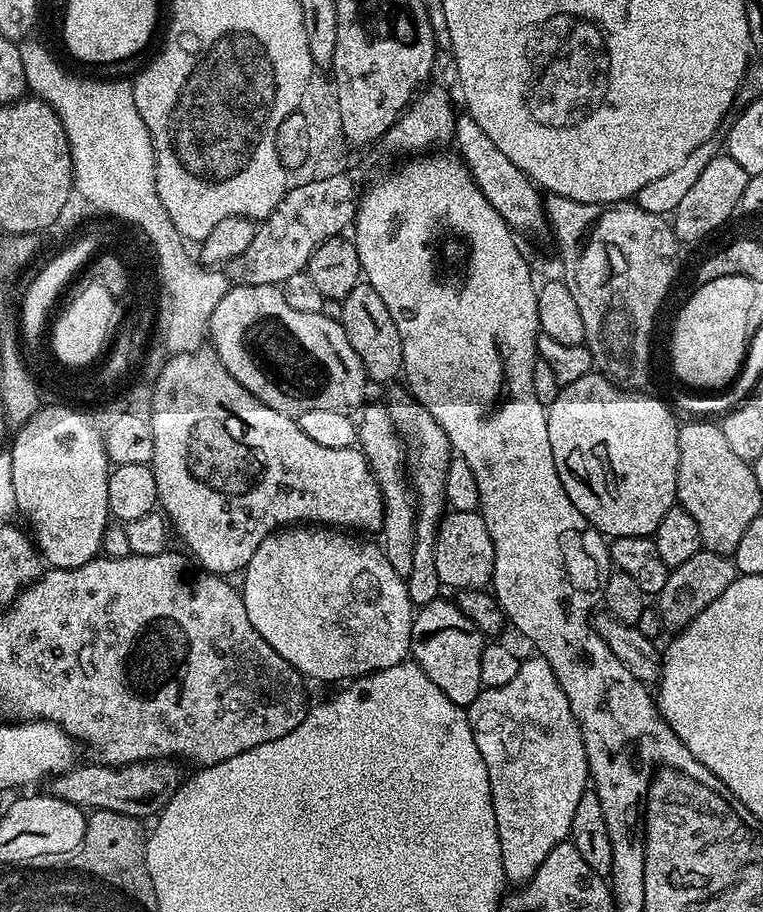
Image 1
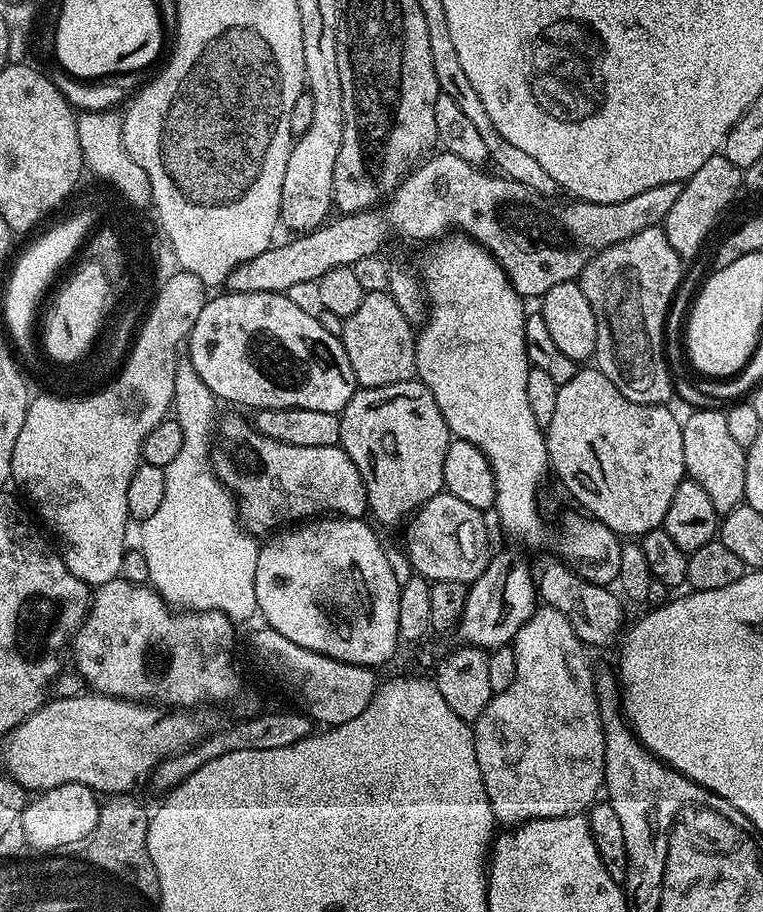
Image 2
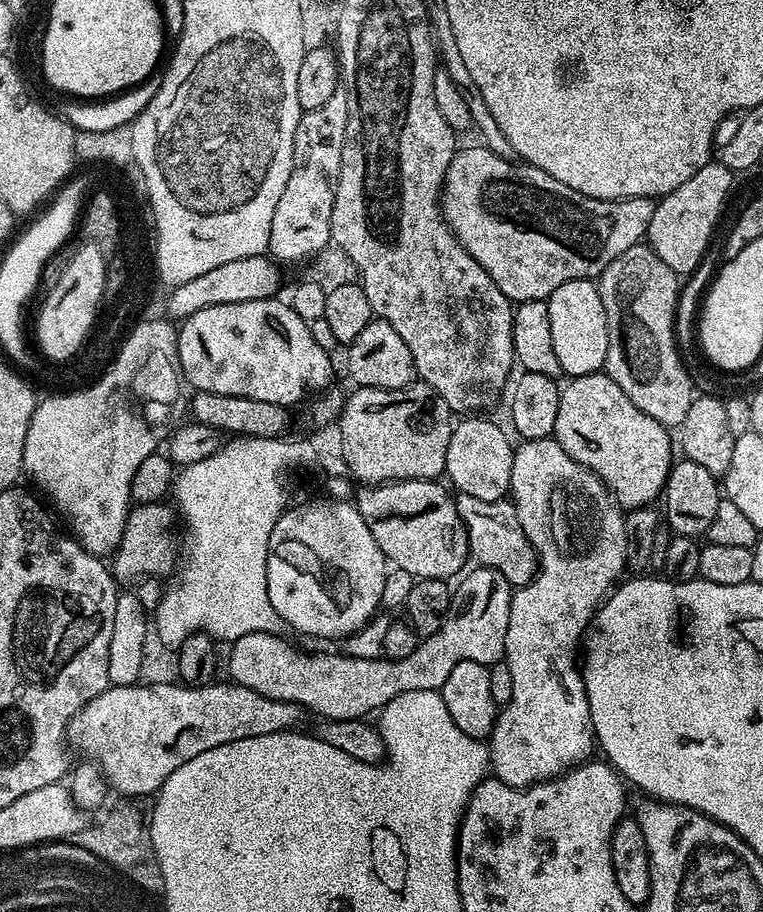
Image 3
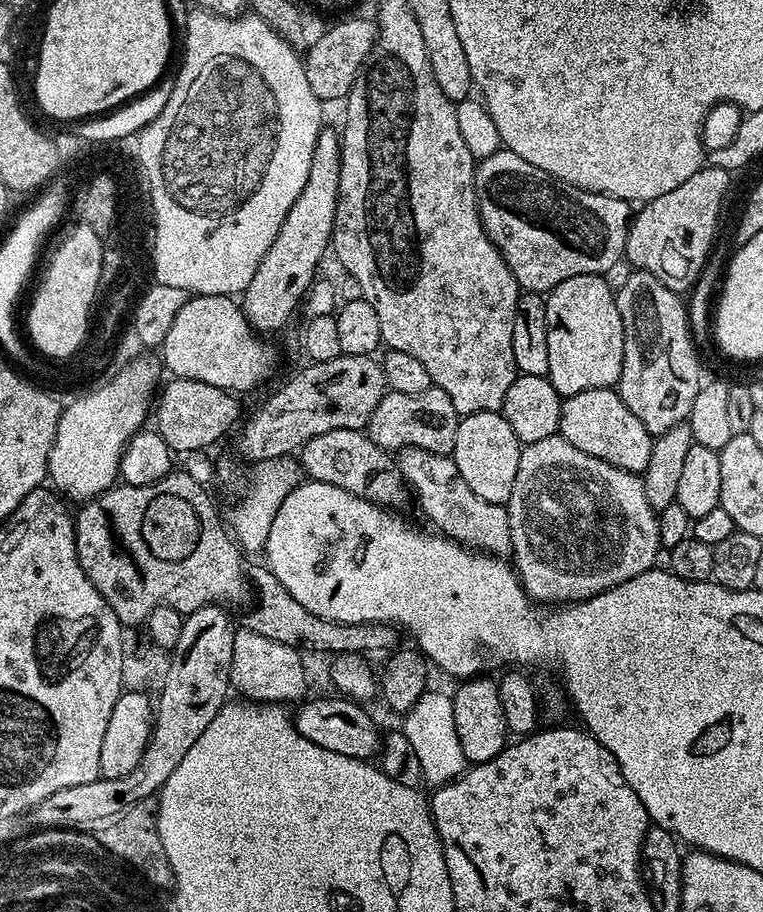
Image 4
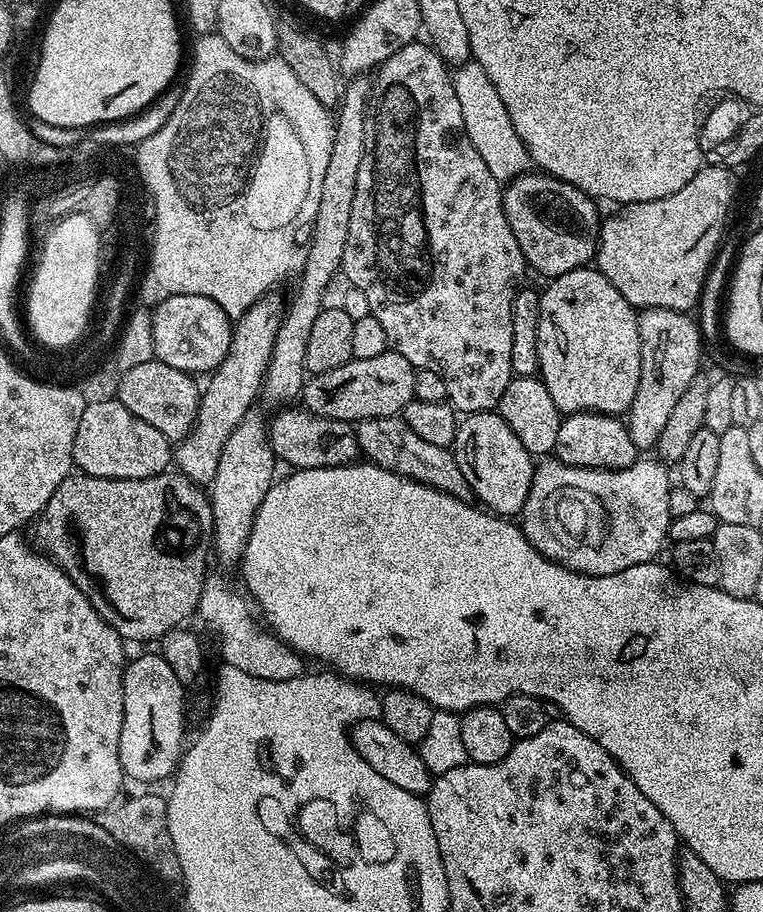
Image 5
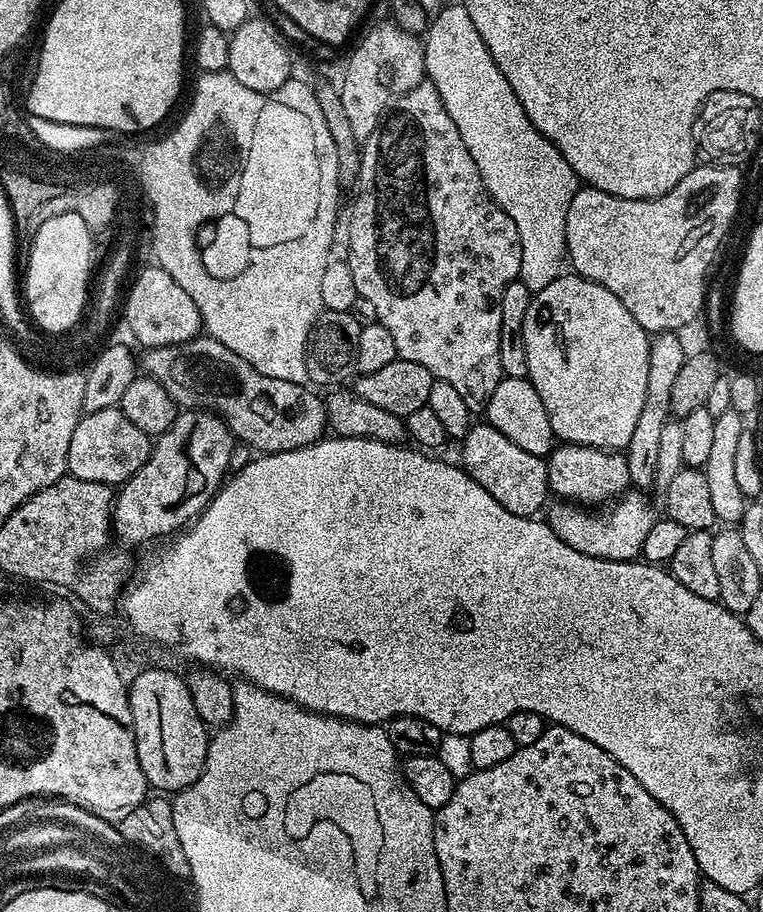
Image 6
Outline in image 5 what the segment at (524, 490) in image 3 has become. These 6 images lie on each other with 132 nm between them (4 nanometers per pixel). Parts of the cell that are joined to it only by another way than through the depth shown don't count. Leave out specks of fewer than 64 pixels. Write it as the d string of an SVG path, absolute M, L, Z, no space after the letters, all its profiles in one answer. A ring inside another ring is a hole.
M555 458L541 459L533 467L530 490L526 494L526 502L522 506L518 517L520 531L528 539L530 546L534 546L534 550L538 550L546 560L552 560L556 564L568 568L571 572L585 572L588 576L605 576L606 574L618 574L618 570L630 570L630 566L653 563L659 557L656 555L659 554L660 547L666 544L668 540L668 525L672 522L672 516L668 497L670 491L670 483L668 484L669 469L659 459L651 459L637 458L630 466L611 470L606 468L579 468L578 466L563 464L562 461Z

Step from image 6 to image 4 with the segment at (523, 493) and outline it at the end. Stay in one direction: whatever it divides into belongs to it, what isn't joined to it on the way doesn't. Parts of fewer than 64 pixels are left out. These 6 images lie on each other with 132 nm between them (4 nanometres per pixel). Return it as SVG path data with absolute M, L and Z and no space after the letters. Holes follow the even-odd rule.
M475 412L463 417L458 426L458 434L454 438L454 450L451 458L458 466L458 474L478 498L486 498L486 502L507 505L510 490L514 490L514 477L518 474L518 458L521 450L520 439L510 430L510 422L500 412Z

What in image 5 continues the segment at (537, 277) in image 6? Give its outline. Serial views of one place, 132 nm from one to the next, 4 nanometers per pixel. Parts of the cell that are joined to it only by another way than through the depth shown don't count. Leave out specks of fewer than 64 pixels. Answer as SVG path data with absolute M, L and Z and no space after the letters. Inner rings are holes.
M464 62L455 69L452 81L458 94L458 102L462 106L462 122L466 126L466 134L470 142L474 142L474 150L482 154L482 162L486 162L490 174L494 174L498 181L507 182L529 171L526 146L522 138L518 138L514 122L510 122L510 114L506 114L506 106L502 106L502 98L498 98L494 82L486 78L486 70L482 70L482 66L475 62Z

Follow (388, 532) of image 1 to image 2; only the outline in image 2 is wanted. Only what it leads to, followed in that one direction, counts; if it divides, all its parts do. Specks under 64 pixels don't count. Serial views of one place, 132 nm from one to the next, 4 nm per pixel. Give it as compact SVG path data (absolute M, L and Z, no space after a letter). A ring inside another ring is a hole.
M419 378L394 382L390 386L360 388L350 398L344 411L339 413L339 418L339 447L344 449L350 462L358 466L358 474L362 474L368 495L368 512L377 525L396 524L400 519L403 521L411 517L421 504L445 491L442 466L446 462L450 433L438 402L434 402L434 394L430 394Z

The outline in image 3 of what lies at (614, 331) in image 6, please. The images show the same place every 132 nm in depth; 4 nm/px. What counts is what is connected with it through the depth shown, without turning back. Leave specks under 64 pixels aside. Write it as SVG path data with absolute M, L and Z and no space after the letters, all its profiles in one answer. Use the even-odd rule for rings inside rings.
M592 280L562 282L562 286L548 296L547 302L554 355L558 358L561 373L571 378L601 371L606 362L606 346L610 346L610 334L599 287Z

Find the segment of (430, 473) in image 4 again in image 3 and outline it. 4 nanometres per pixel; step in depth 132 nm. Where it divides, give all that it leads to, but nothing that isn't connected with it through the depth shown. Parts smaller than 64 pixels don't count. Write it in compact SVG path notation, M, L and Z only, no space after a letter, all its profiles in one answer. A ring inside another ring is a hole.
M457 495L455 502L468 535L471 559L476 560L475 563L479 567L502 574L502 578L511 582L513 589L526 586L535 578L538 571L536 551L530 538L526 538L526 530L522 530L522 522L518 522L516 507L513 506L511 499L482 502L482 498Z

